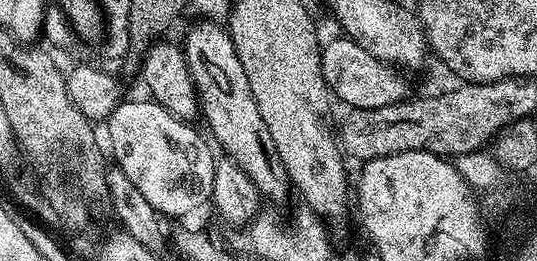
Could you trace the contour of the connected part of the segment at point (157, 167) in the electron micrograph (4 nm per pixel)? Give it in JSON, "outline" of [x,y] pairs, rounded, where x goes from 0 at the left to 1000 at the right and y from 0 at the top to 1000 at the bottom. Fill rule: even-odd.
{"outline":[[[229,383],[223,402],[209,429],[209,444],[201,456],[201,487],[205,483],[205,559],[212,571],[212,605],[218,648],[231,659],[231,674],[238,674],[238,690],[246,690],[246,705],[253,705],[253,720],[261,720],[261,736],[268,736],[268,755],[276,762],[276,782],[283,782],[283,797],[294,805],[296,824],[311,828],[318,820],[320,831],[331,835],[337,820],[361,820],[376,785],[389,778],[399,755],[399,644],[402,632],[402,602],[391,579],[393,548],[374,529],[358,487],[346,467],[337,467],[328,441],[317,421],[307,421],[311,410],[304,395],[289,391],[285,383],[270,383],[272,391],[242,391],[242,383]]]}

